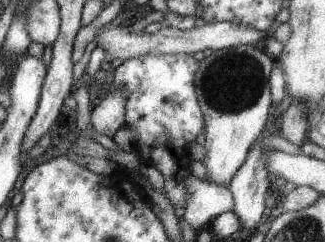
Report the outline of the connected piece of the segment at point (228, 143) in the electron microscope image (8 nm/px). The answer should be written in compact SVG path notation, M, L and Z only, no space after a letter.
M236 45L207 52L194 73L194 91L203 114L205 181L227 186L234 171L242 165L250 145L260 137L270 106L268 75L274 58L257 45Z

